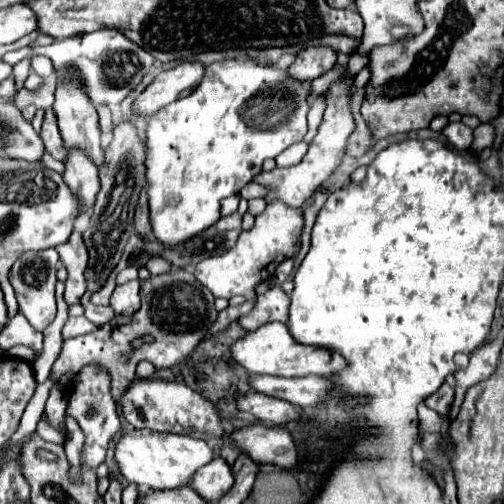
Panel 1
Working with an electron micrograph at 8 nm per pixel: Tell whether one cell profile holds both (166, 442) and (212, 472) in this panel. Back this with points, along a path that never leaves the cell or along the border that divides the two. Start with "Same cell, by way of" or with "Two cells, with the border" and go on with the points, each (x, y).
Two cells, with the border (188, 486), (191, 477), (201, 467), (204, 467), (205, 465), (207, 465), (207, 463), (210, 463), (214, 459), (214, 457)

